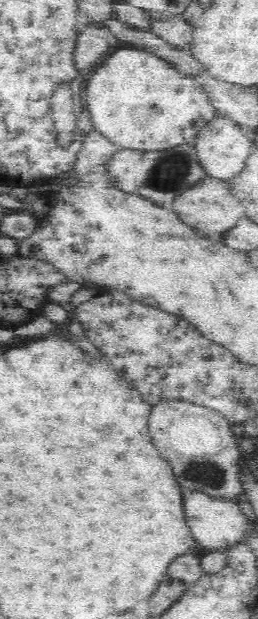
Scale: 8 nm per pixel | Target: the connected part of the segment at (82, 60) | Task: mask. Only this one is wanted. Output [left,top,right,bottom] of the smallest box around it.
[74,23,120,70]

